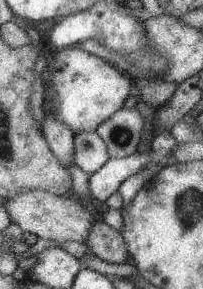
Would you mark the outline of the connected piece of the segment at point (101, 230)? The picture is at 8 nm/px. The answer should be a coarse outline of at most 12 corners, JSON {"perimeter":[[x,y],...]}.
{"perimeter":[[95,221],[86,245],[97,258],[127,264],[128,243],[120,230]]}

